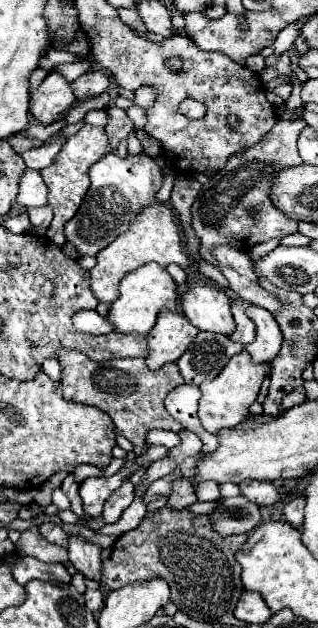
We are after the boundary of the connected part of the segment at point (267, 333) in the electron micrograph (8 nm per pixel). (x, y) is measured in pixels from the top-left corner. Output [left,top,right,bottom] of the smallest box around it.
[245,306,283,364]

